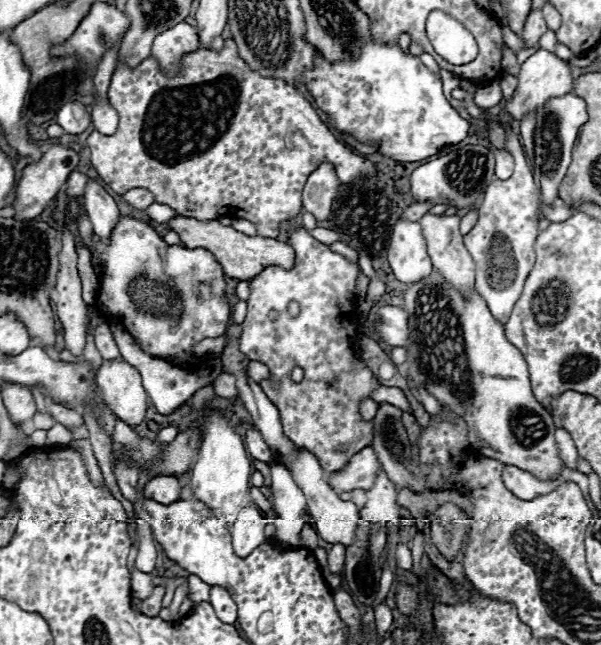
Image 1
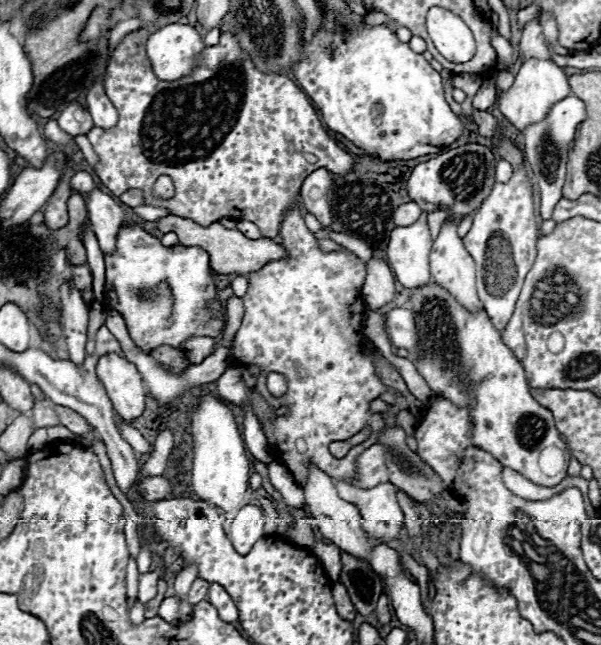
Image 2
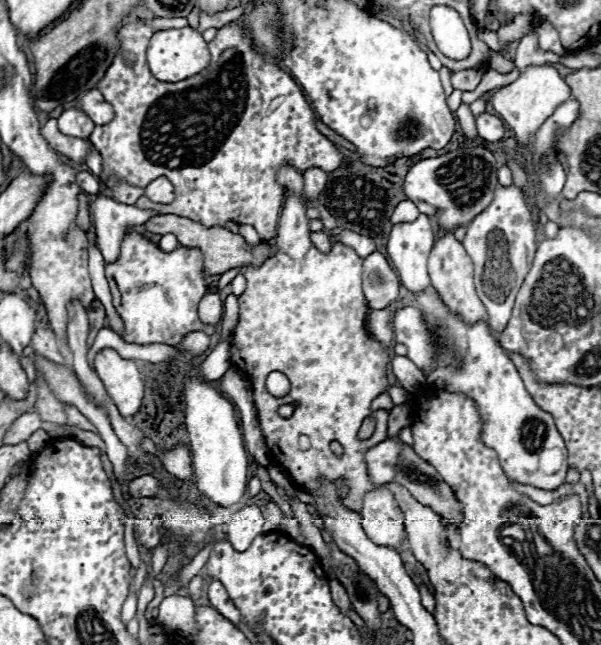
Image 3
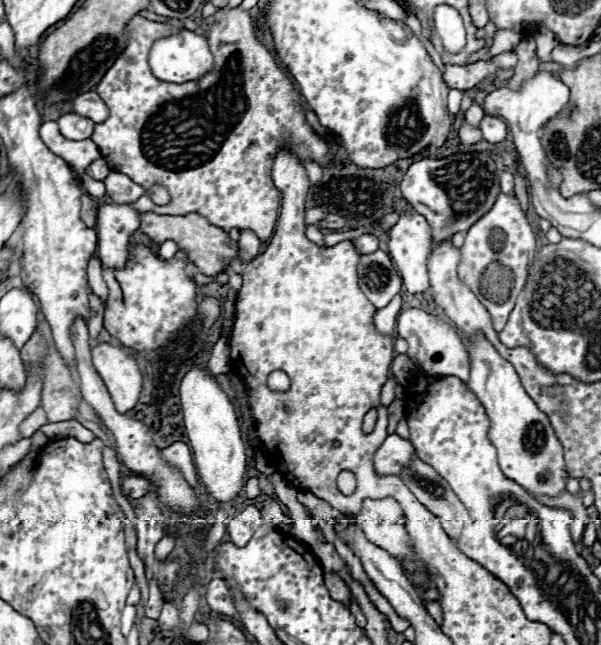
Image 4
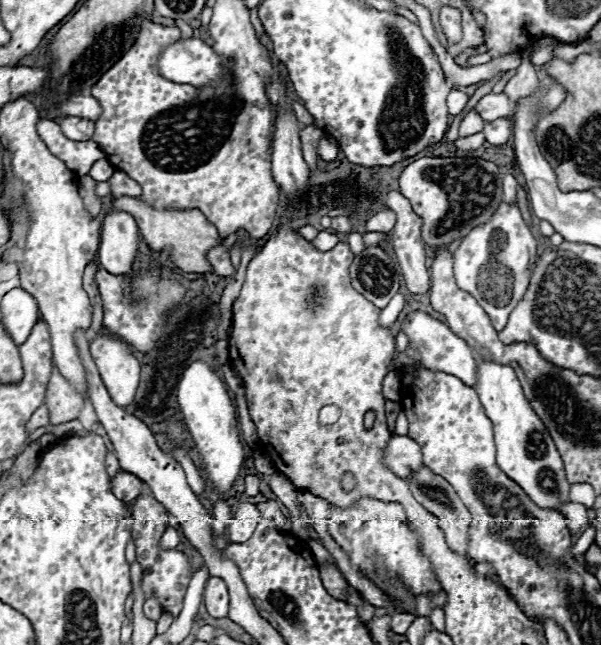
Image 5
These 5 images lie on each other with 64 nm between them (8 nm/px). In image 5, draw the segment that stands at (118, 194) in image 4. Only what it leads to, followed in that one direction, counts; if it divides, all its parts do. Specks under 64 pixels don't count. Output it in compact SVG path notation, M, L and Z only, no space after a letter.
M114 172L112 178L108 180L110 184L110 196L116 200L116 198L122 198L122 196L128 196L128 198L138 198L142 194L142 188L132 182L132 178L128 178L124 172Z

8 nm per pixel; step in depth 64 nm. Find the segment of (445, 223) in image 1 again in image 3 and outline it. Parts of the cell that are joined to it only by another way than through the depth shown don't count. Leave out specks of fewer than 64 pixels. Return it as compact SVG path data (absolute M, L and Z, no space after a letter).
M444 232L428 258L428 272L430 272L430 280L432 286L438 290L438 294L444 298L446 306L460 314L464 322L478 322L478 320L488 320L484 304L480 302L476 290L474 290L474 266L472 260L468 258L464 246L454 238L454 232Z

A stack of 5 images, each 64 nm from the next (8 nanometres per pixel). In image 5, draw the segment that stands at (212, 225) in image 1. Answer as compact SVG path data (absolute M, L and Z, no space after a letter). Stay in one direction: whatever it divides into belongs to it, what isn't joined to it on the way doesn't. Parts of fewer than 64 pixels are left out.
M118 198L114 200L114 208L116 210L128 210L140 228L140 234L144 236L144 240L148 242L148 246L156 252L162 252L166 248L172 248L170 260L174 262L174 266L178 266L180 270L186 272L212 272L212 264L208 262L206 254L216 248L218 244L222 244L222 236L218 234L218 230L206 220L204 214L200 214L200 210L180 210L180 212L170 212L170 210L154 210L150 206L146 206L142 200L138 198Z

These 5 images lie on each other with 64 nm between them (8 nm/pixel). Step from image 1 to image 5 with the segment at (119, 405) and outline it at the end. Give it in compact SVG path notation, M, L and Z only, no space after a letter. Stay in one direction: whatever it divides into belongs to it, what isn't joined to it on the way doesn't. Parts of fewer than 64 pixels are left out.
M100 336L90 344L98 372L120 408L134 402L140 384L140 362L130 352L130 346L116 336Z

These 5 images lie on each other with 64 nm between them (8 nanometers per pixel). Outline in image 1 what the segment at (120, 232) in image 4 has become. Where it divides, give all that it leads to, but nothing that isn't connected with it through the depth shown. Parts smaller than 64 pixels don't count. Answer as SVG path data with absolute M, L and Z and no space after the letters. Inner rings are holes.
M88 180L86 192L82 196L82 206L90 216L90 222L94 224L94 232L102 238L108 240L112 228L118 222L120 210L114 202L114 198L104 190L104 186L96 180ZM154 202L152 206L148 206L146 212L148 212L148 216L150 216L152 220L156 220L156 222L170 222L172 218L178 216L170 206L164 206L164 204L158 204L158 202Z

